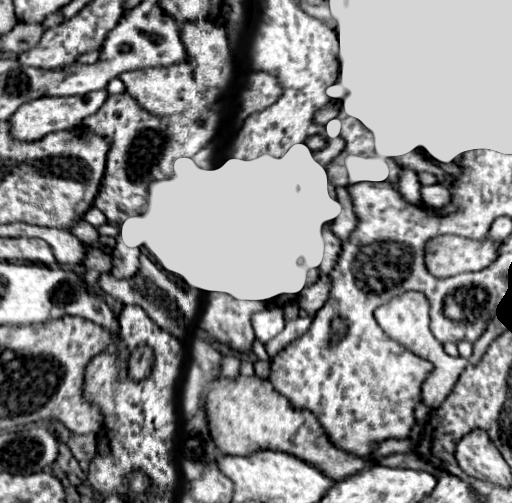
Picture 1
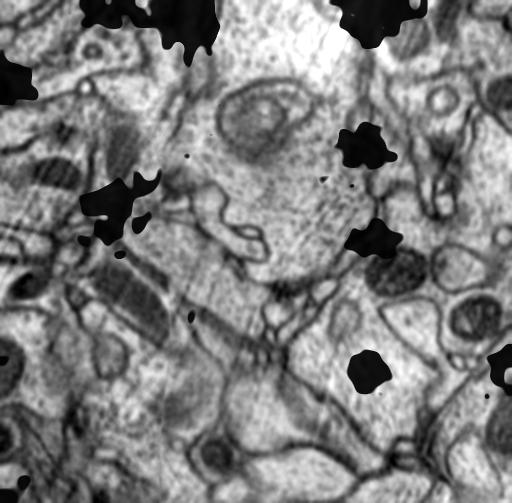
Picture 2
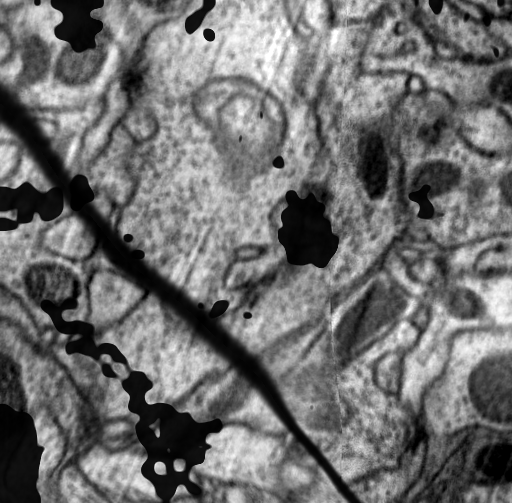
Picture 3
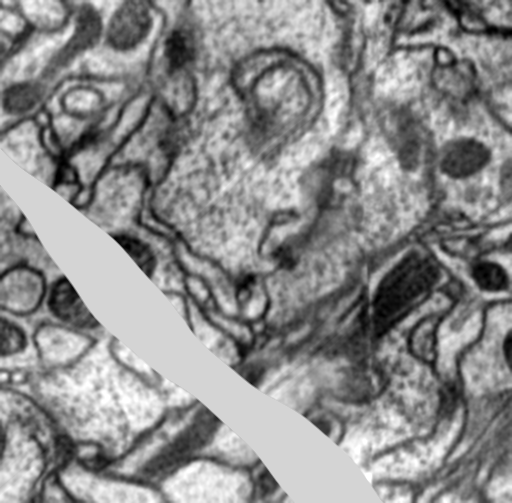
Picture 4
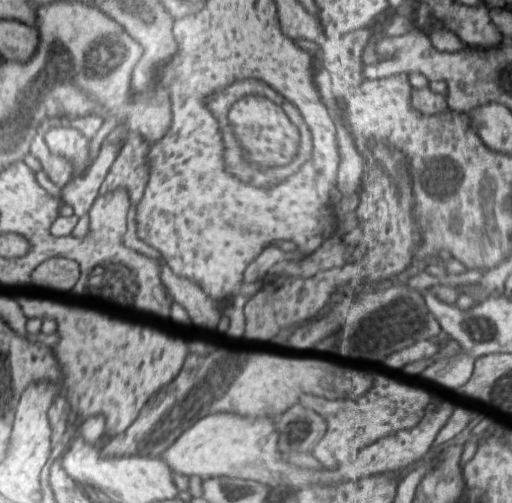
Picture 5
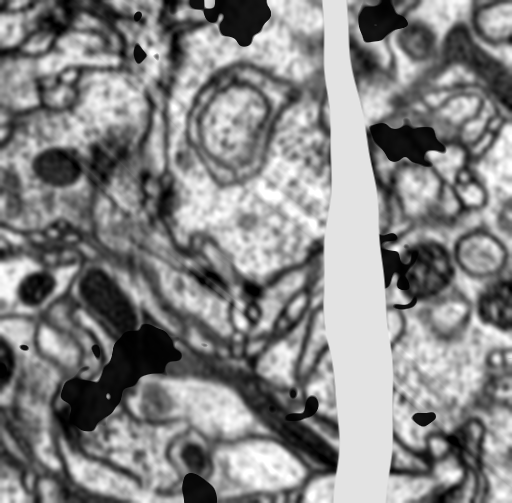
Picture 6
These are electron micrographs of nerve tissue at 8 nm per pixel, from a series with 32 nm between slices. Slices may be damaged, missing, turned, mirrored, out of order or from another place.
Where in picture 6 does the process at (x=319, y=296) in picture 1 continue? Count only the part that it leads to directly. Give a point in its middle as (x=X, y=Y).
(x=295, y=309)

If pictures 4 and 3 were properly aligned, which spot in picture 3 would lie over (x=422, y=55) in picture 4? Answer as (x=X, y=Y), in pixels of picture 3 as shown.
(x=394, y=82)

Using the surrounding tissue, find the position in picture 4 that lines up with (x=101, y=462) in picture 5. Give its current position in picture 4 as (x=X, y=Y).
(x=98, y=482)

